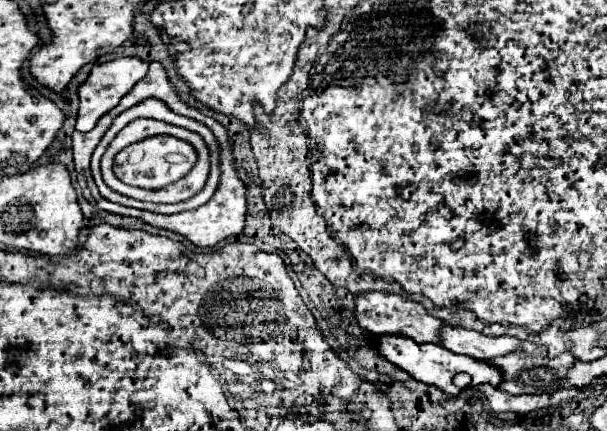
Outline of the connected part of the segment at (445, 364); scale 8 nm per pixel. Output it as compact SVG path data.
M379 335L379 337L373 337L373 343L377 343L377 349L381 351L381 355L385 355L385 359L395 363L403 371L407 371L413 379L427 383L427 385L435 385L447 395L459 395L461 393L461 389L457 389L453 385L453 377L457 373L469 373L471 375L471 387L477 387L477 385L483 385L483 383L499 387L503 383L501 369L493 367L491 363L479 361L479 359L473 359L473 357L467 357L467 355L455 355L455 353L447 351L445 347L435 345L435 343L419 345L419 343L413 343L413 339L405 339L401 335L383 335L383 337Z

